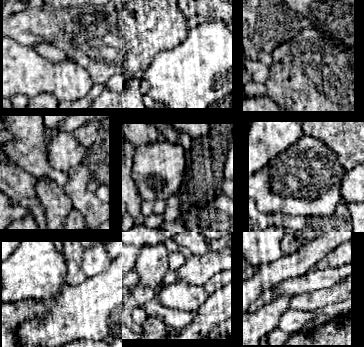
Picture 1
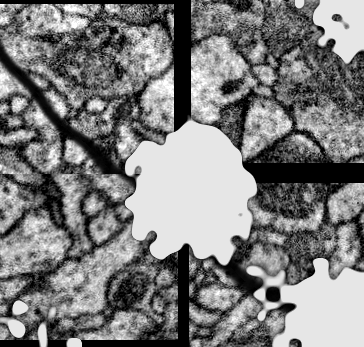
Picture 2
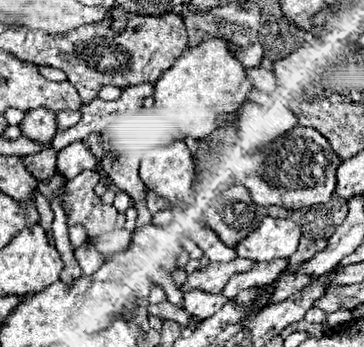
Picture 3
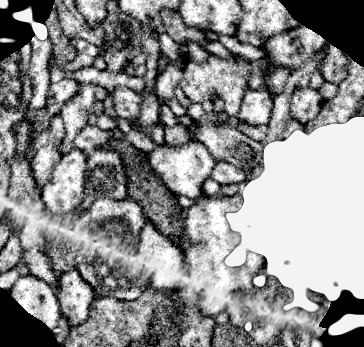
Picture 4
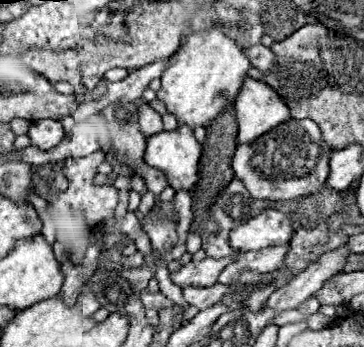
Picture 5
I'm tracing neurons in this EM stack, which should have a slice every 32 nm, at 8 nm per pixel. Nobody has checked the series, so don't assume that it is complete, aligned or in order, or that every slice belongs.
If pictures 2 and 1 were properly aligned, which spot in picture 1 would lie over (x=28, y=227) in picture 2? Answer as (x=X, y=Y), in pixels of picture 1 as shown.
(x=30, y=250)

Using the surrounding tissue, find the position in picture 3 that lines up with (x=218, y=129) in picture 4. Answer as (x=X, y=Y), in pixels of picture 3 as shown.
(x=117, y=172)

